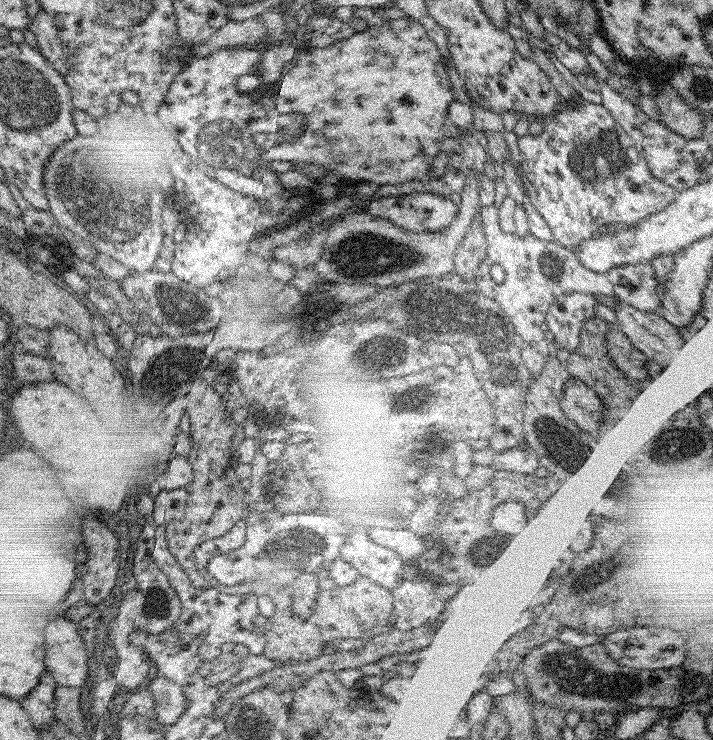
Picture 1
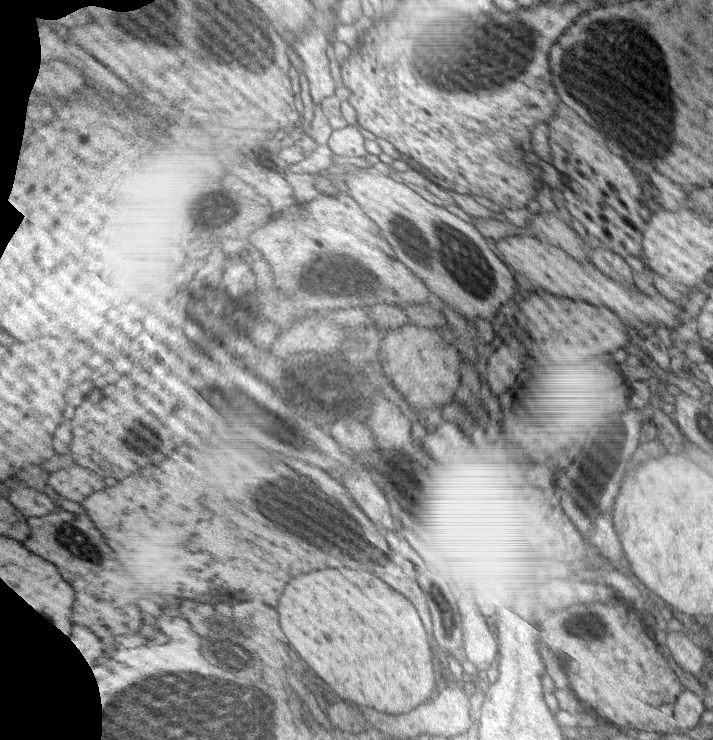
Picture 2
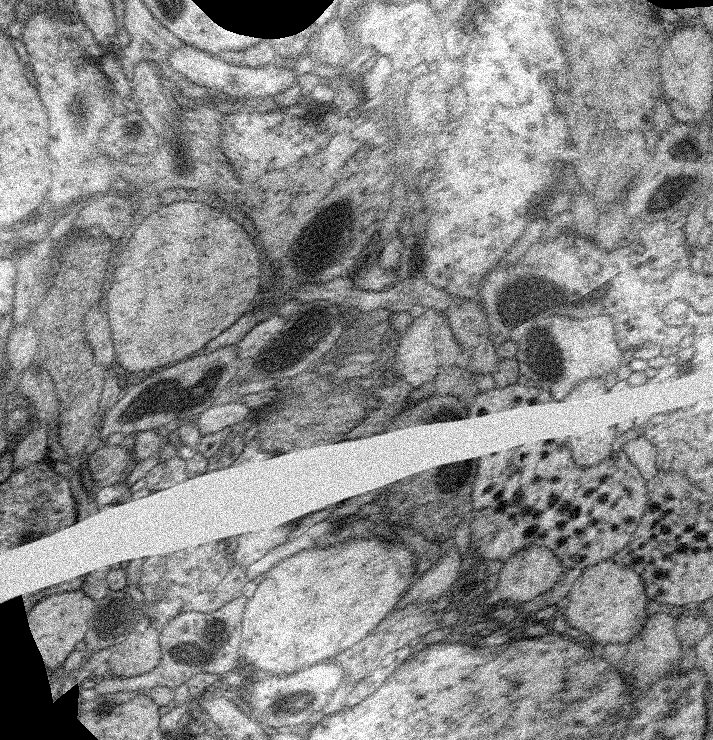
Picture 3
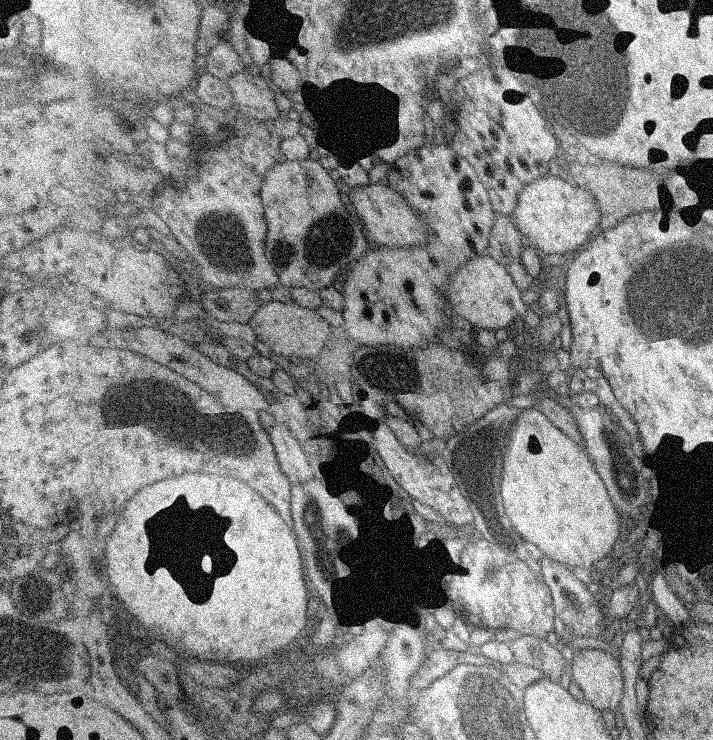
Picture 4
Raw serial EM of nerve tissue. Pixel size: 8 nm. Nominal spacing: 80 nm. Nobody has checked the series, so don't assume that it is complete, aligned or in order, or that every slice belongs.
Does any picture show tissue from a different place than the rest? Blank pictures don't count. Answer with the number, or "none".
1

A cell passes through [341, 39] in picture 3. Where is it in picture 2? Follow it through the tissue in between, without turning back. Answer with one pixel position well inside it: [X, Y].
[70, 484]

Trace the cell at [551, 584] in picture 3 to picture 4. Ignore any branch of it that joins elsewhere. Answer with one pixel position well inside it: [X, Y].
[485, 293]

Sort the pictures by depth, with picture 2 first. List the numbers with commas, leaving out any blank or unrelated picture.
2, 4, 3

